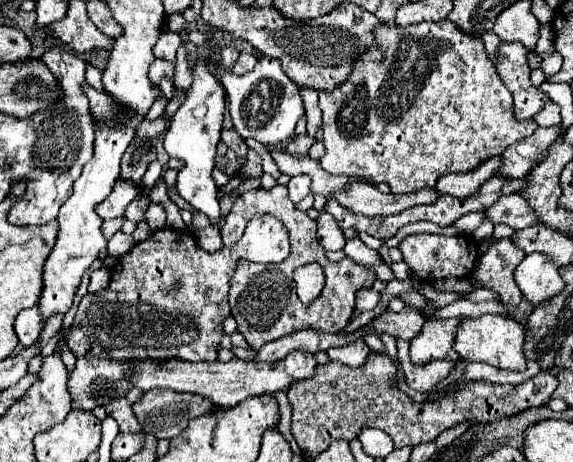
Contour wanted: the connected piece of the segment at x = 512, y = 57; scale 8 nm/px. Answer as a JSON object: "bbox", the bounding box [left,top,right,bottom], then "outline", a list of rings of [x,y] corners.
{"bbox":[496,43,550,121],"outline":[[[502,43],[498,47],[498,65],[496,71],[506,83],[508,91],[514,95],[514,117],[518,121],[532,119],[550,97],[530,83],[530,67],[528,67],[530,49],[522,47],[522,43]]]}

